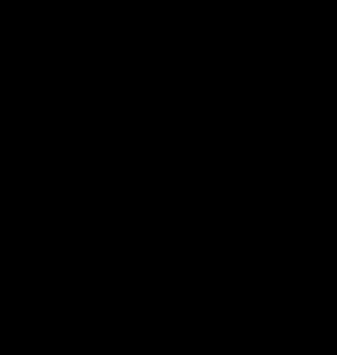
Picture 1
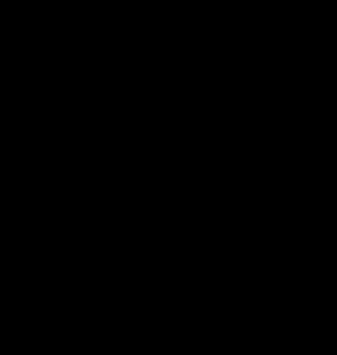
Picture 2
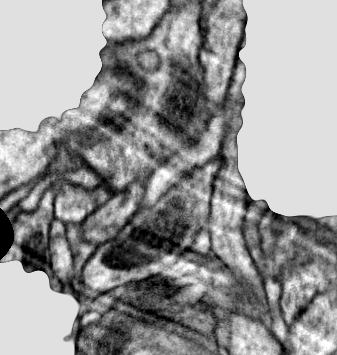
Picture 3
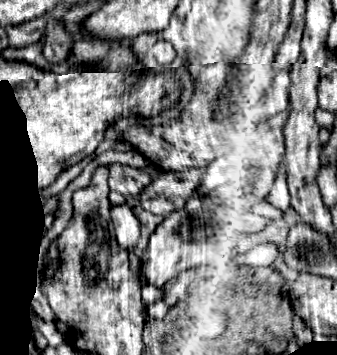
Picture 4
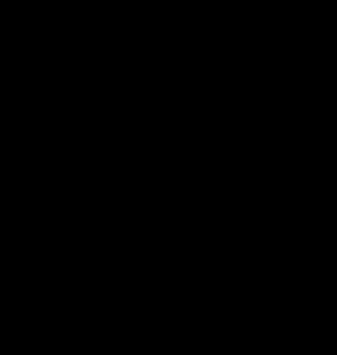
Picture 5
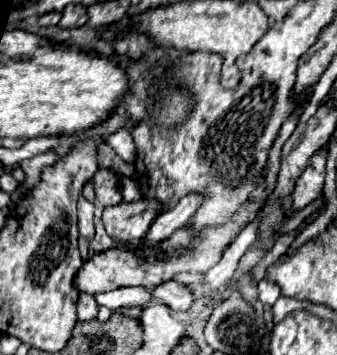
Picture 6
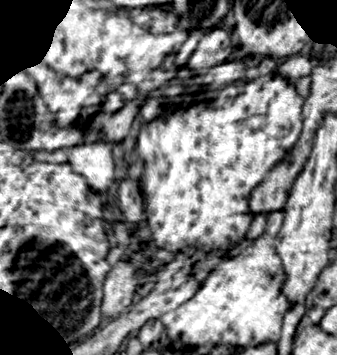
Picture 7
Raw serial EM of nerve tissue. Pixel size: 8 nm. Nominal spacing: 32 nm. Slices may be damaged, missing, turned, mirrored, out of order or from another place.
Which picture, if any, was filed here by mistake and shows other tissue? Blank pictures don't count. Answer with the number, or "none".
7

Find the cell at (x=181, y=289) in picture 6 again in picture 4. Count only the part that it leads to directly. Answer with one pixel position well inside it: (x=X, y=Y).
(x=250, y=223)

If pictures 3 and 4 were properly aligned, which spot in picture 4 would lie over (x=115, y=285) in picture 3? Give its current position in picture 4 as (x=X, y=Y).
(x=183, y=268)

